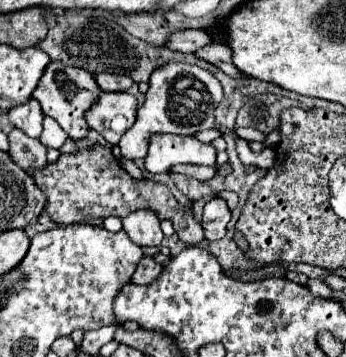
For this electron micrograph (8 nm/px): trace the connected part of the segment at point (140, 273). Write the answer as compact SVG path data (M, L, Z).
M144 256L132 276L134 284L150 284L154 282L162 272L162 266L154 260L154 256Z

